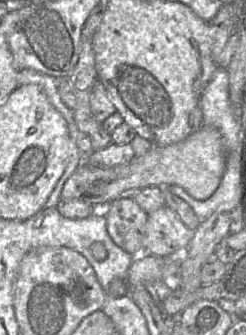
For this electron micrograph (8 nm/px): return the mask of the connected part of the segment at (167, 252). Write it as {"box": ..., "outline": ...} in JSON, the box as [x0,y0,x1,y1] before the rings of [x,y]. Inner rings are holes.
{"box":[144,207,192,257],"outline":[[[169,207],[150,214],[146,223],[144,251],[158,257],[179,256],[189,245],[192,231]]]}

